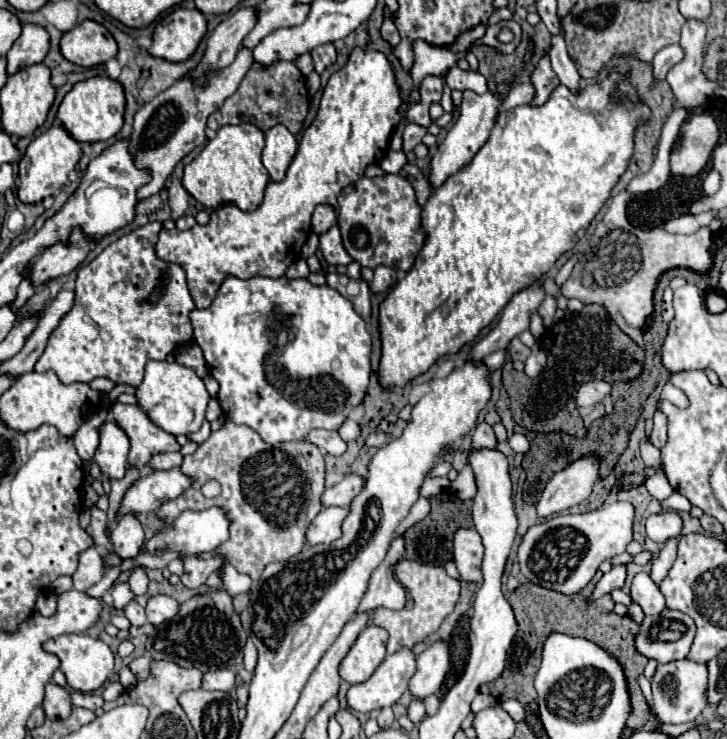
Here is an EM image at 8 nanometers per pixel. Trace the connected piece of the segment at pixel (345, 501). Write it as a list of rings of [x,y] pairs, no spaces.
[[[347,474],[339,484],[335,484],[333,488],[327,488],[321,494],[321,504],[327,506],[349,506],[349,500],[353,500],[353,496],[357,496],[357,492],[361,492],[363,488],[363,480],[357,474]]]

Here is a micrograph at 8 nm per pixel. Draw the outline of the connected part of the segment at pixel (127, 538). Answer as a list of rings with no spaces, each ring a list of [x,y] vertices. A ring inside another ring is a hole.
[[[123,514],[117,518],[115,528],[111,530],[111,540],[115,546],[115,552],[121,558],[133,558],[139,554],[139,548],[143,544],[143,528],[135,514]]]

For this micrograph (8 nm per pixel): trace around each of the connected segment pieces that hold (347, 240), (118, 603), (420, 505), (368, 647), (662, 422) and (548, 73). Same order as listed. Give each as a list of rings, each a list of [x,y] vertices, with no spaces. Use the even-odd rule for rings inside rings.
[[[399,174],[361,178],[361,180],[345,186],[339,194],[339,230],[343,236],[343,246],[355,262],[359,262],[361,266],[367,266],[367,268],[389,266],[389,268],[395,268],[401,272],[411,270],[411,266],[427,238],[427,232],[421,226],[421,206],[417,204],[415,190],[413,190],[411,182]],[[361,232],[367,236],[365,246],[357,246],[357,234],[361,234]]]
[[[123,582],[123,584],[117,584],[115,588],[113,588],[113,592],[111,592],[111,596],[113,596],[113,608],[115,610],[125,610],[125,606],[133,600],[133,594],[129,592],[129,586],[127,586],[127,582]]]
[[[419,498],[419,500],[417,500],[417,504],[413,504],[413,508],[409,510],[407,518],[399,524],[399,528],[397,528],[397,532],[395,532],[395,534],[401,534],[403,530],[407,530],[407,528],[411,528],[413,524],[421,522],[421,520],[429,514],[429,510],[431,510],[431,502],[429,502],[429,498]]]
[[[369,624],[345,656],[345,660],[341,662],[341,678],[349,684],[365,682],[375,672],[375,668],[385,660],[387,638],[389,634],[383,628]]]
[[[655,414],[655,426],[653,426],[653,432],[651,432],[651,442],[653,446],[657,448],[663,448],[665,446],[665,440],[667,440],[667,418],[665,414]]]
[[[543,56],[541,62],[537,64],[533,76],[531,76],[533,84],[535,84],[535,98],[531,104],[545,104],[545,100],[549,98],[549,94],[553,92],[553,88],[557,88],[559,80],[557,80],[557,74],[553,72],[551,64],[549,64],[549,56]]]

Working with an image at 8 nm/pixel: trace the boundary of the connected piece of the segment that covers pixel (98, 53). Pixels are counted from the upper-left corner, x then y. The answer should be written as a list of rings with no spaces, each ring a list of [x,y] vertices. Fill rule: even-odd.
[[[85,20],[73,30],[65,32],[59,48],[63,58],[85,68],[105,64],[107,60],[117,56],[115,40],[101,24],[93,20]]]

